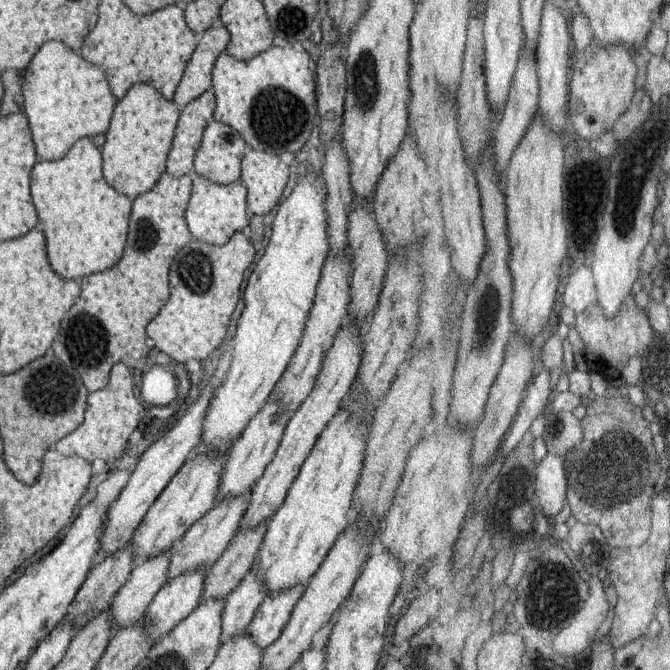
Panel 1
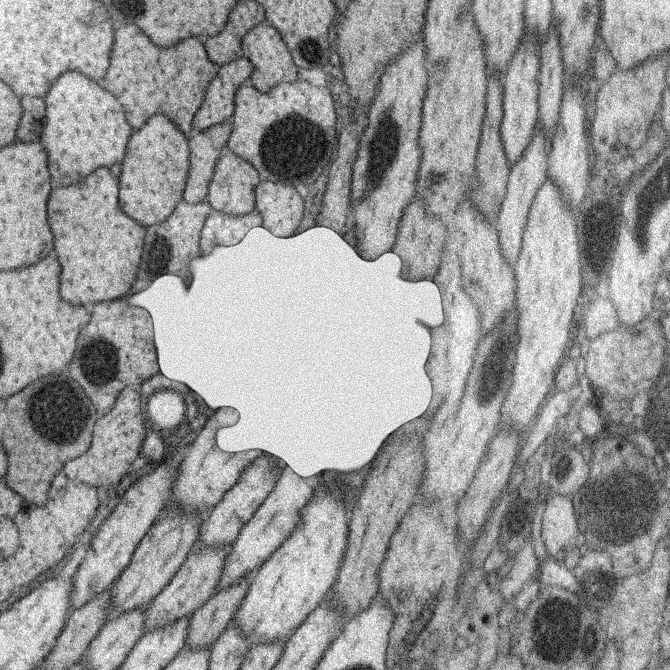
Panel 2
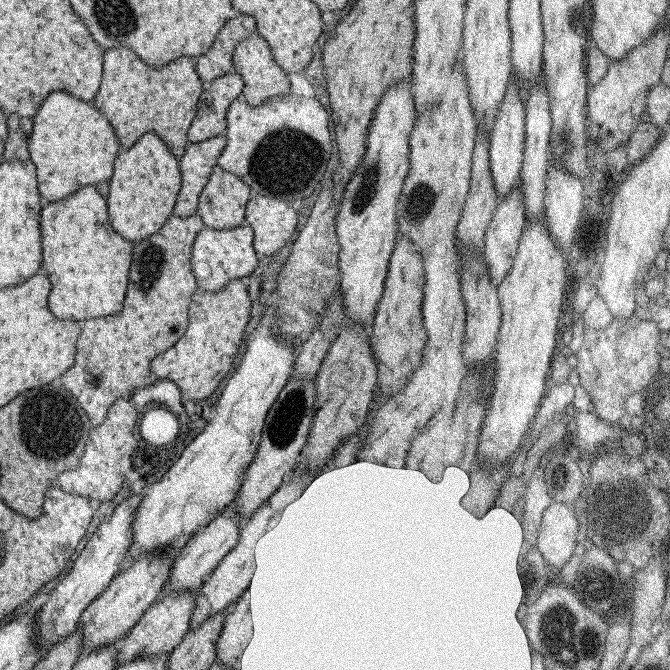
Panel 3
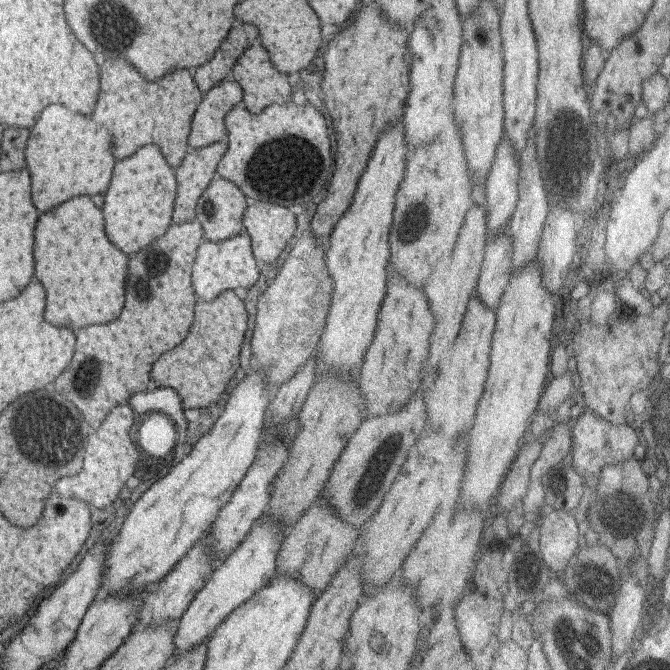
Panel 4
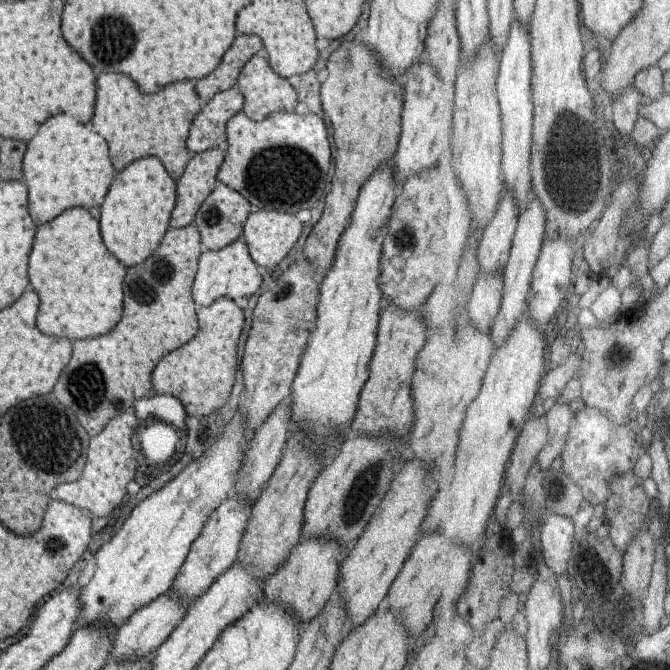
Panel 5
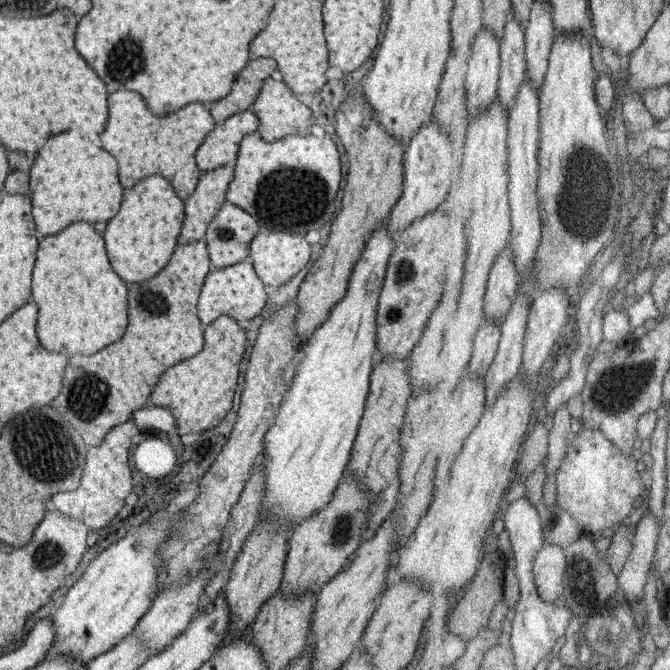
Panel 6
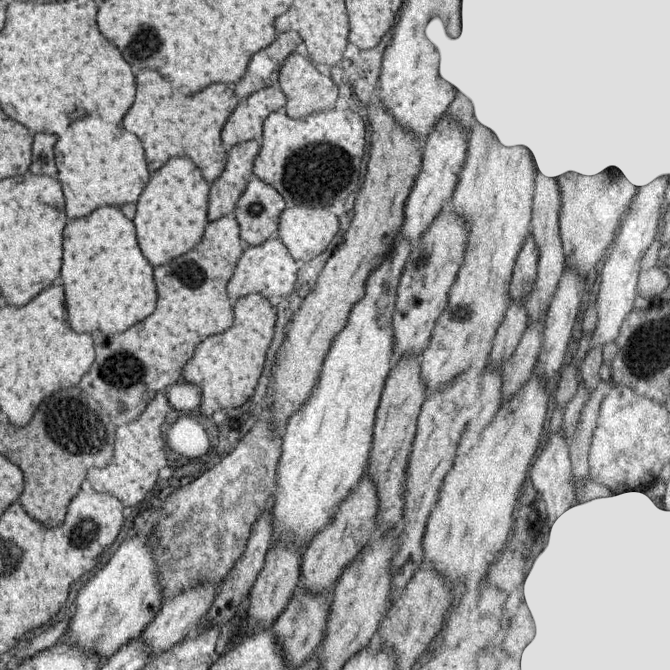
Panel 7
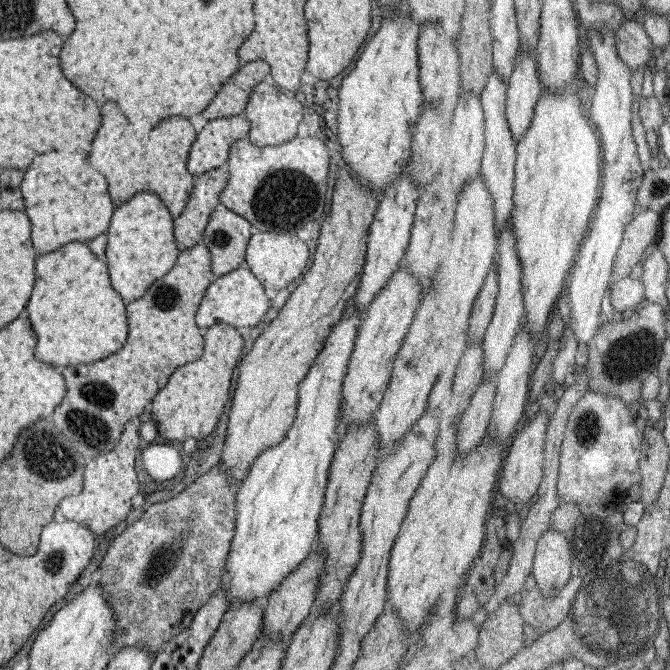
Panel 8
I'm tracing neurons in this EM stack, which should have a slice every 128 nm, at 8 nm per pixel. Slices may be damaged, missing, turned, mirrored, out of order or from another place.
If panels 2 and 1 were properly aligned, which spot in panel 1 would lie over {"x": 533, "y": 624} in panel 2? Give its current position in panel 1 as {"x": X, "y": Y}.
{"x": 530, "y": 591}

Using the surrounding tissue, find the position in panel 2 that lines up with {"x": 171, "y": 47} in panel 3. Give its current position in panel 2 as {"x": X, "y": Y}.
{"x": 177, "y": 41}

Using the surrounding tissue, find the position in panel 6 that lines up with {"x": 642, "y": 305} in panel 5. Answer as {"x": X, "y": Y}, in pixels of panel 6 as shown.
{"x": 645, "y": 334}

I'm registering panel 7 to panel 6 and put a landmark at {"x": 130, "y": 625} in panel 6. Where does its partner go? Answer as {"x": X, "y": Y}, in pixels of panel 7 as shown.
{"x": 166, "y": 595}

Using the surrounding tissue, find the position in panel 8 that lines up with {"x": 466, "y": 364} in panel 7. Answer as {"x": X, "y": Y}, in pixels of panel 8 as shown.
{"x": 436, "y": 381}

